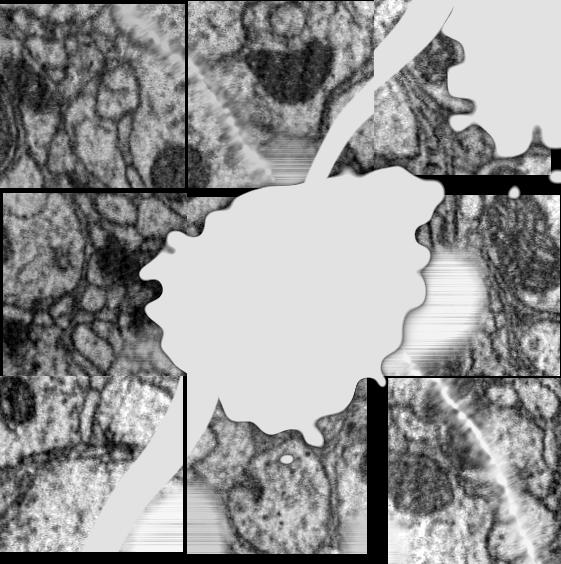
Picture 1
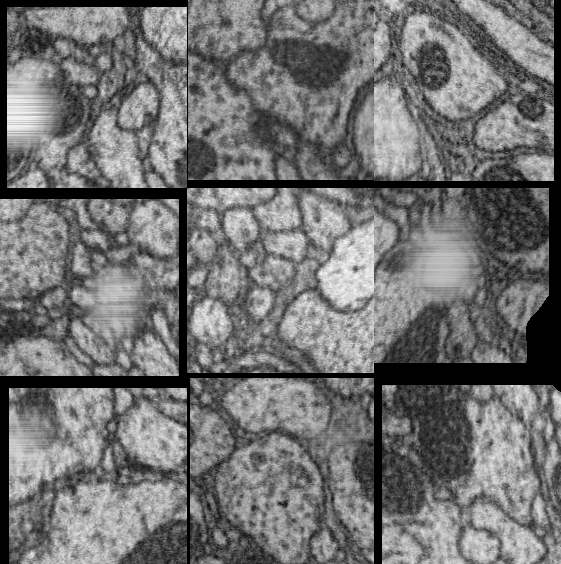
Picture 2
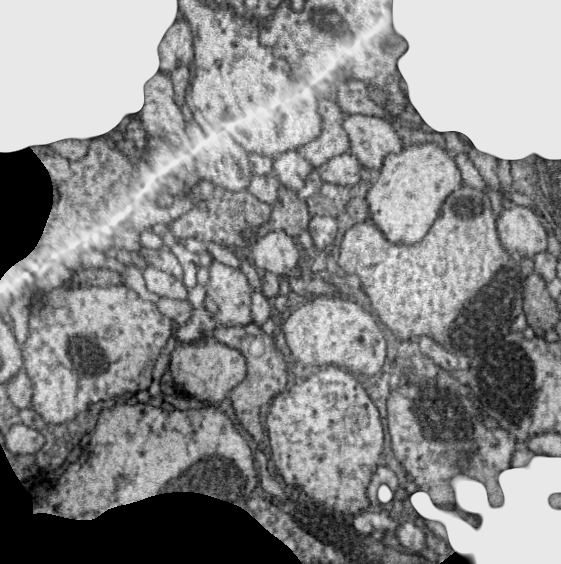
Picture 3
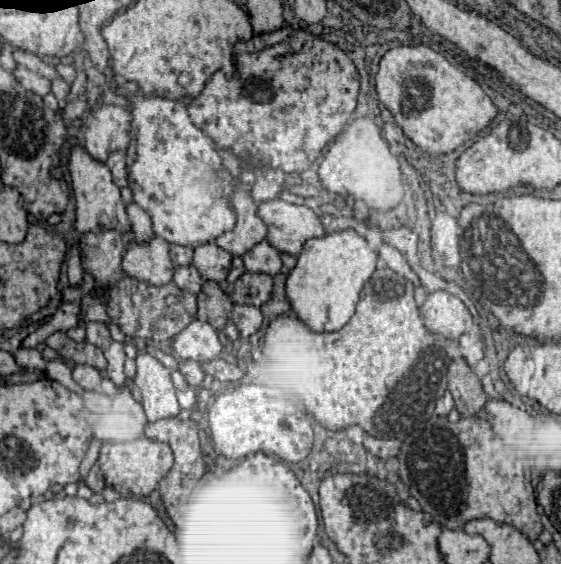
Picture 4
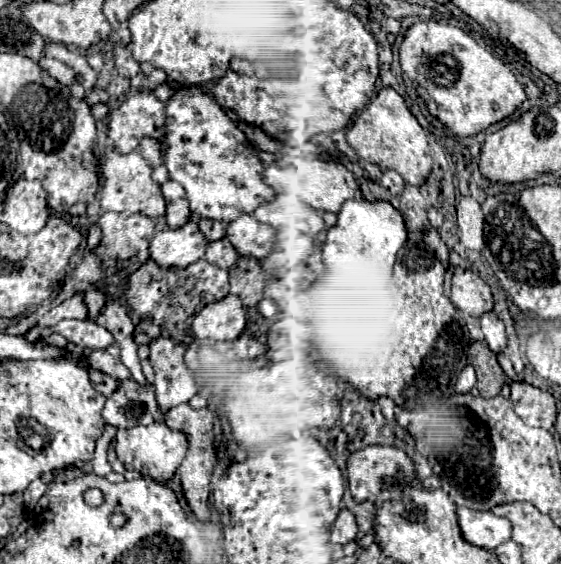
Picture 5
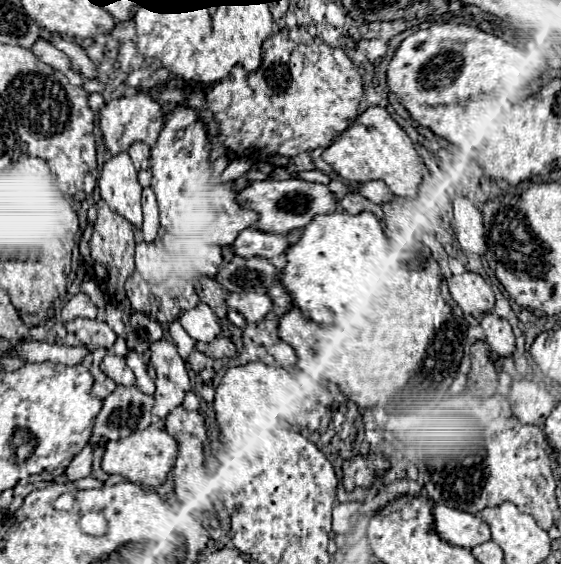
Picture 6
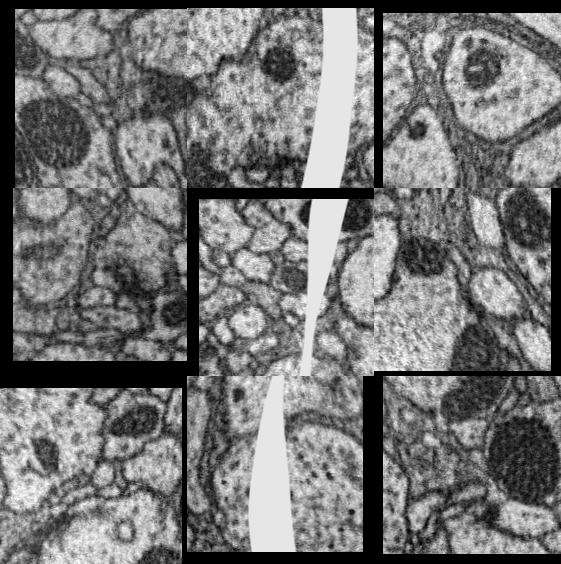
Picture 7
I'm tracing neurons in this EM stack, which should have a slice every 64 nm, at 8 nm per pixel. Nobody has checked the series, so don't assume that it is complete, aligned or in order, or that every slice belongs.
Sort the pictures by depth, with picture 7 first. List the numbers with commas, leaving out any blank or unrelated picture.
7, 6, 5, 4, 3, 2, 1

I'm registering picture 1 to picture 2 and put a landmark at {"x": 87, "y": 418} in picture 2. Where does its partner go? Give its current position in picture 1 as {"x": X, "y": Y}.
{"x": 66, "y": 402}

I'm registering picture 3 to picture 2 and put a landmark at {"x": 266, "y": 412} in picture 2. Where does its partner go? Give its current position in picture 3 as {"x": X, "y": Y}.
{"x": 326, "y": 342}

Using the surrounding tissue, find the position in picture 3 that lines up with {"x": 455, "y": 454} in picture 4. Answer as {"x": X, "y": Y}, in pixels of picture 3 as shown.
{"x": 527, "y": 374}

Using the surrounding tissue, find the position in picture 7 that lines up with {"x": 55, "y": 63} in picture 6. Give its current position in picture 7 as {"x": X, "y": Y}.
{"x": 65, "y": 88}

